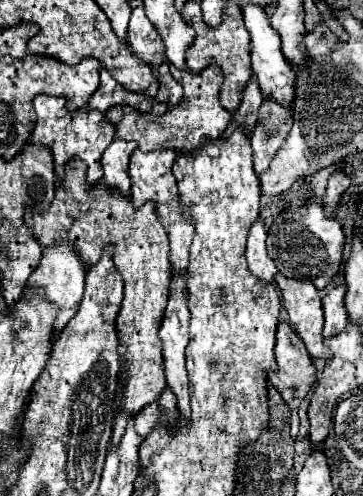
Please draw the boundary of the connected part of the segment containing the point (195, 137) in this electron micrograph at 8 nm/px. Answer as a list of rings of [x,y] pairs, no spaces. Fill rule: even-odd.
[[[170,65],[170,69],[172,69],[172,77],[184,87],[182,101],[170,111],[162,115],[152,115],[152,113],[142,115],[138,111],[130,111],[128,107],[114,107],[114,111],[106,111],[108,121],[118,127],[116,137],[136,141],[140,151],[156,151],[162,147],[164,149],[184,149],[184,151],[194,149],[202,145],[206,139],[218,139],[232,119],[232,115],[218,101],[218,93],[222,85],[222,71],[218,69],[218,65],[210,65],[198,73],[178,69],[174,65]]]

